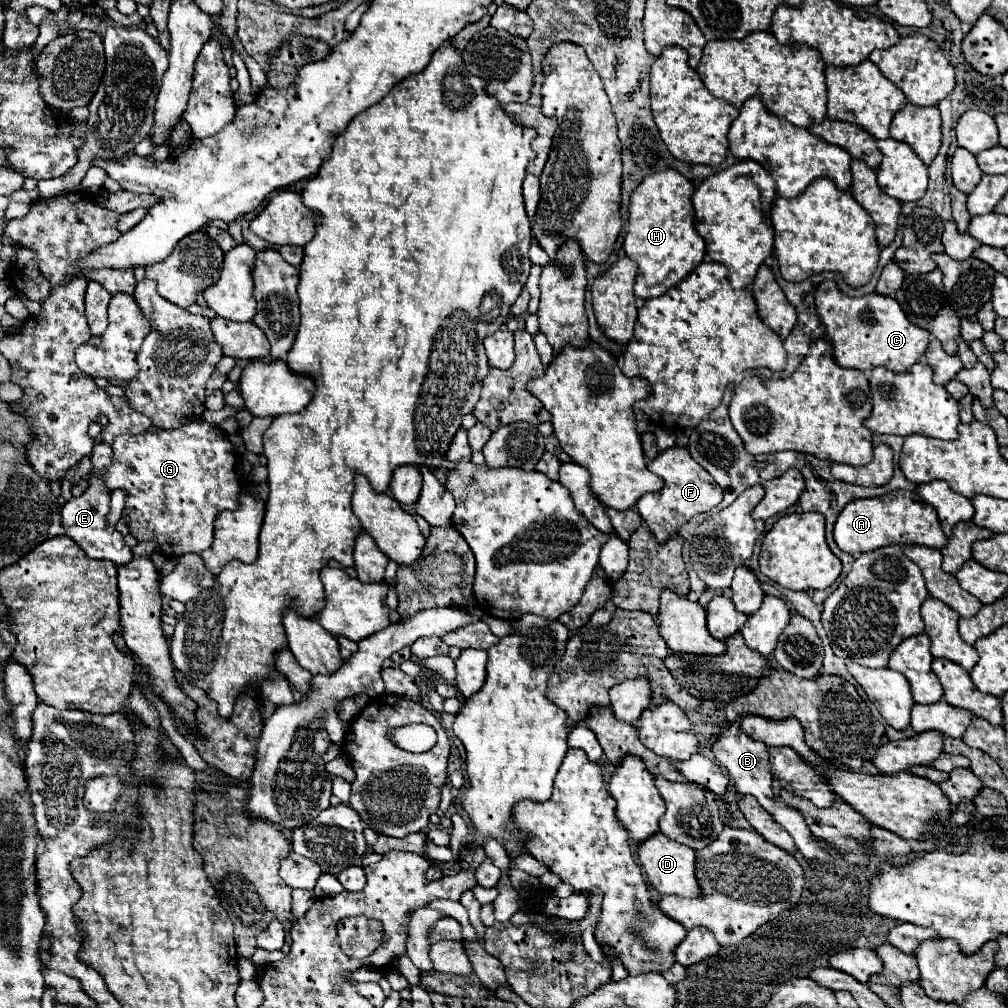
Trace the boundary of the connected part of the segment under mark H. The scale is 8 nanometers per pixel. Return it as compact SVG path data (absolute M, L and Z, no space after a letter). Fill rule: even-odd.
M668 169L644 177L644 181L630 195L628 229L622 247L624 253L638 265L638 277L634 283L636 297L652 299L664 295L702 263L706 245L694 229L692 193L692 183L678 171Z

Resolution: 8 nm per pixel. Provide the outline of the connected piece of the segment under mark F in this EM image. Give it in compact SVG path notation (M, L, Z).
M672 447L662 451L654 461L650 461L648 469L662 477L664 487L656 493L646 493L644 497L640 497L640 501L636 503L636 509L642 517L642 521L646 523L646 527L652 531L652 535L656 537L656 541L668 541L668 537L672 537L690 517L702 513L702 511L710 511L716 505L720 505L722 501L722 489L712 481L712 477L690 457L688 449L682 447Z

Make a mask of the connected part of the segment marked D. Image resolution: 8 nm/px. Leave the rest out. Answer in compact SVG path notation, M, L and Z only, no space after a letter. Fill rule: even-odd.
M662 833L652 835L638 845L640 863L648 875L648 881L660 895L678 895L678 897L700 897L700 885L696 879L696 855L692 849L678 845Z

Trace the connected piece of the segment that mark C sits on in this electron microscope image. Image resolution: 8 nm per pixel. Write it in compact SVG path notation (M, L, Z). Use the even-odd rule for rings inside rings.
M826 279L816 289L816 313L826 327L828 341L834 349L834 361L840 367L868 371L872 367L886 367L894 371L910 369L928 347L930 333L912 325L898 301L878 293L864 297L848 297L838 291L834 281Z

